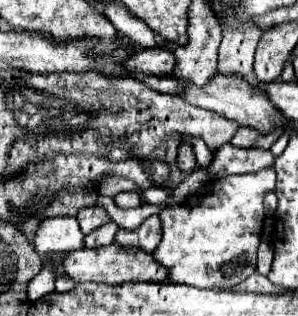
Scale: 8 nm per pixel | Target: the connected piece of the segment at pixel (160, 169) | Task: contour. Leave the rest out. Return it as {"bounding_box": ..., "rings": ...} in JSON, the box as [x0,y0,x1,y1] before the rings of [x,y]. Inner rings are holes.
{"bounding_box":[152,162,168,186],"rings":[[[154,162],[152,164],[152,182],[156,186],[160,186],[166,180],[168,180],[168,166],[166,164],[160,164],[160,162]]]}

